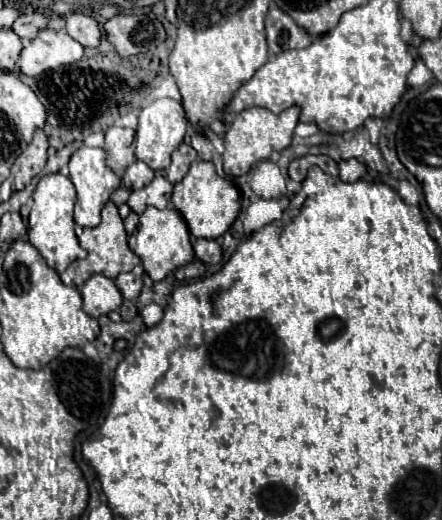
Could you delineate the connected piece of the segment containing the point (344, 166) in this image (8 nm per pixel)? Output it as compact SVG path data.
M354 158L338 162L338 170L340 170L340 178L344 182L356 182L356 180L366 176L366 168L358 160L354 160Z

